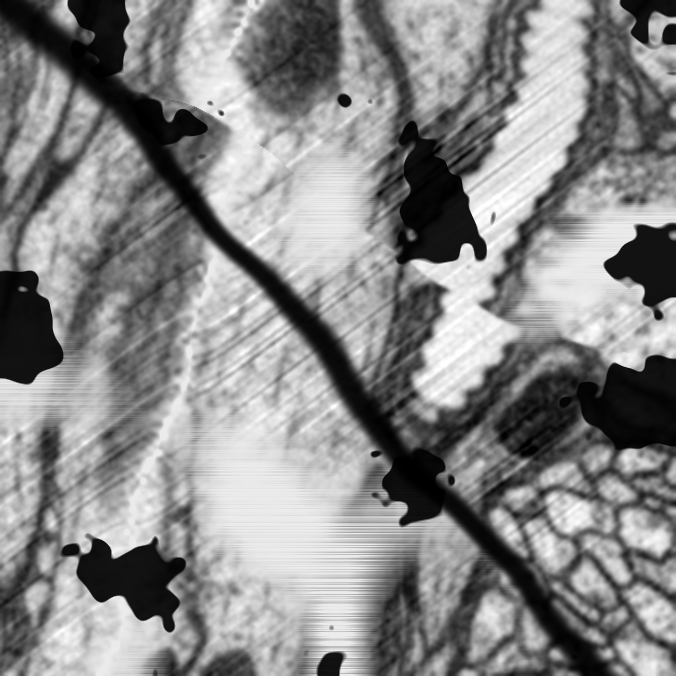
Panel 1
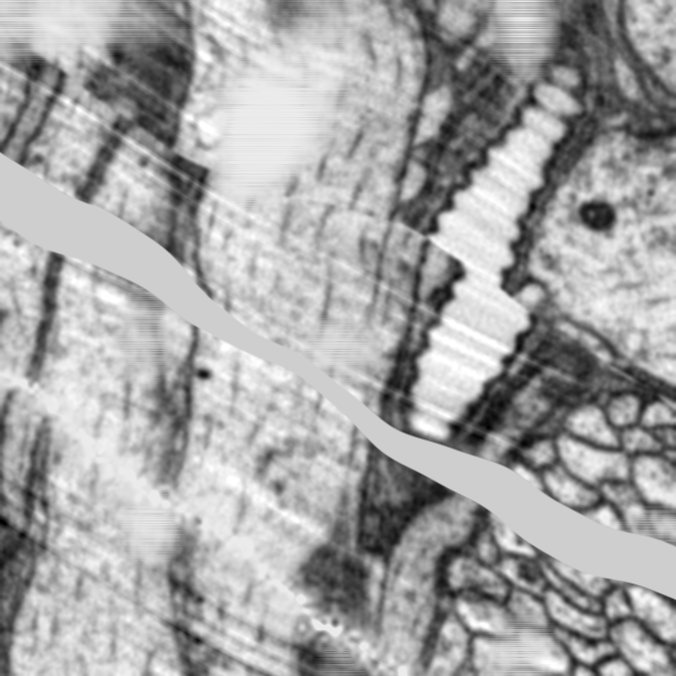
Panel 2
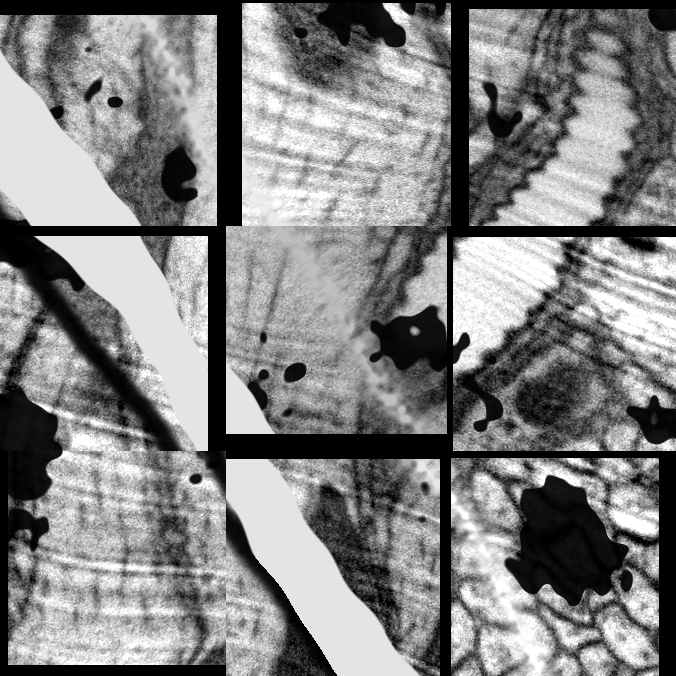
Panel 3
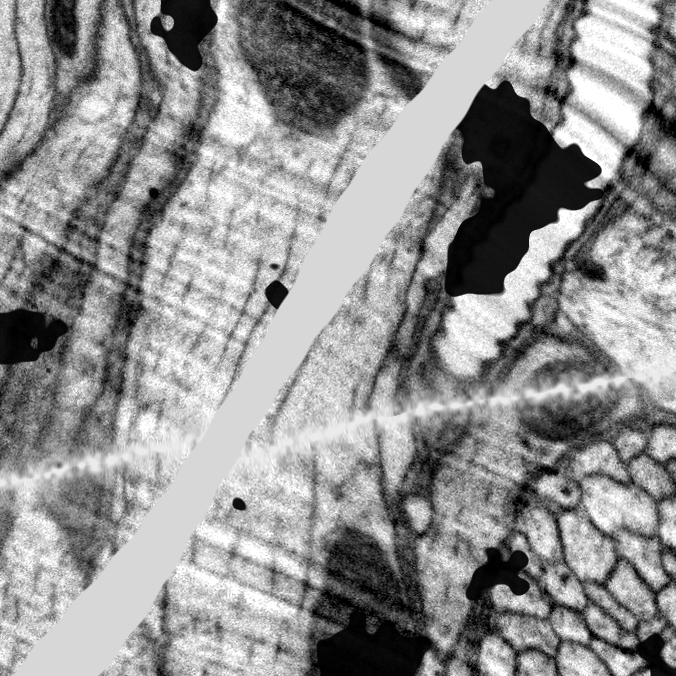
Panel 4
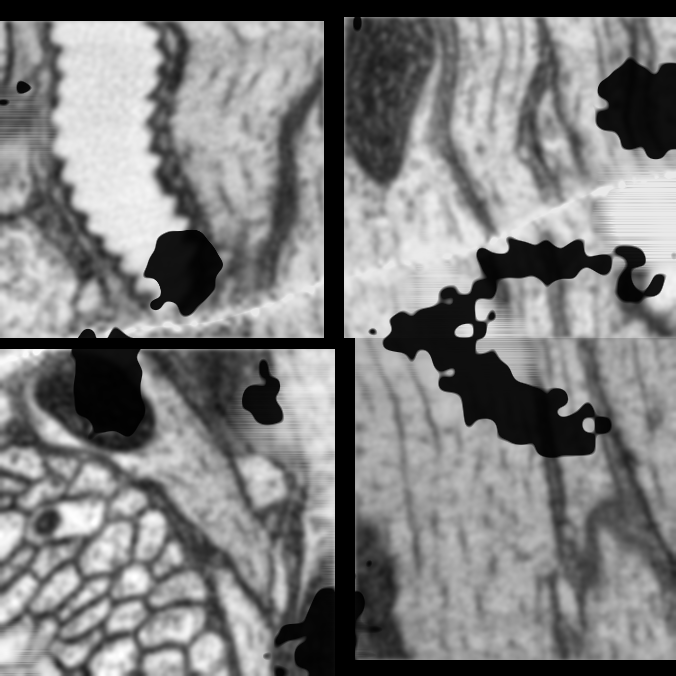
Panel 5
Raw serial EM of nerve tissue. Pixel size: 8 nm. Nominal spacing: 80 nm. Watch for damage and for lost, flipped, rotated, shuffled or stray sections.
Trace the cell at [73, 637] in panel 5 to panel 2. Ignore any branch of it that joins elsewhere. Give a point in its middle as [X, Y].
[593, 627]

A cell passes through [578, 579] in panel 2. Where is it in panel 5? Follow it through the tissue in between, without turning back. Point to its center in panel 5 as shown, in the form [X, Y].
[56, 590]

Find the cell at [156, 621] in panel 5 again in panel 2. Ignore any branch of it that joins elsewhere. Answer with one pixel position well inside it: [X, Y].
[480, 615]

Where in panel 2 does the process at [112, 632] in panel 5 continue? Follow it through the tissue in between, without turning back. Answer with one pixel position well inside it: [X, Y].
[526, 608]

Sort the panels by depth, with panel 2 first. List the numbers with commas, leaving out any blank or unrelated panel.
2, 3, 1, 4, 5

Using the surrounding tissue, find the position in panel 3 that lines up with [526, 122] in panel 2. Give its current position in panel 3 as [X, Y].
[572, 154]

